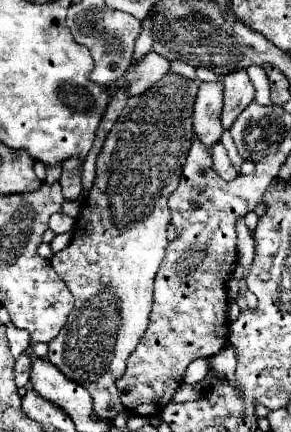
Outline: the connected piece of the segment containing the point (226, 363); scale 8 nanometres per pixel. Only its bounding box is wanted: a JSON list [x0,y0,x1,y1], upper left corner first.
[210,345,236,385]

